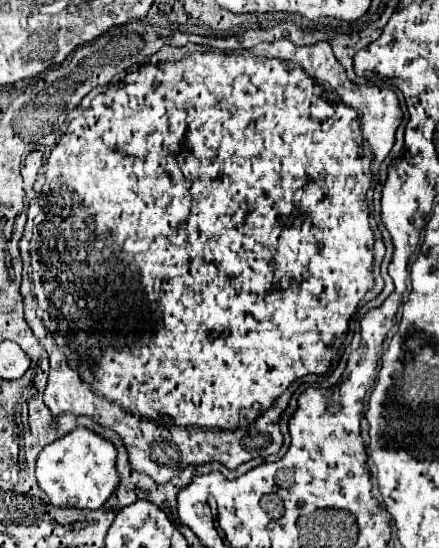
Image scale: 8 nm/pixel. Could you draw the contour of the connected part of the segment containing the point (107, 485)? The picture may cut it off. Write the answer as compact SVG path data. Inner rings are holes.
M77 428L61 440L45 446L37 456L37 482L57 508L101 508L115 486L119 484L115 472L115 448L111 442L99 438L87 428Z

